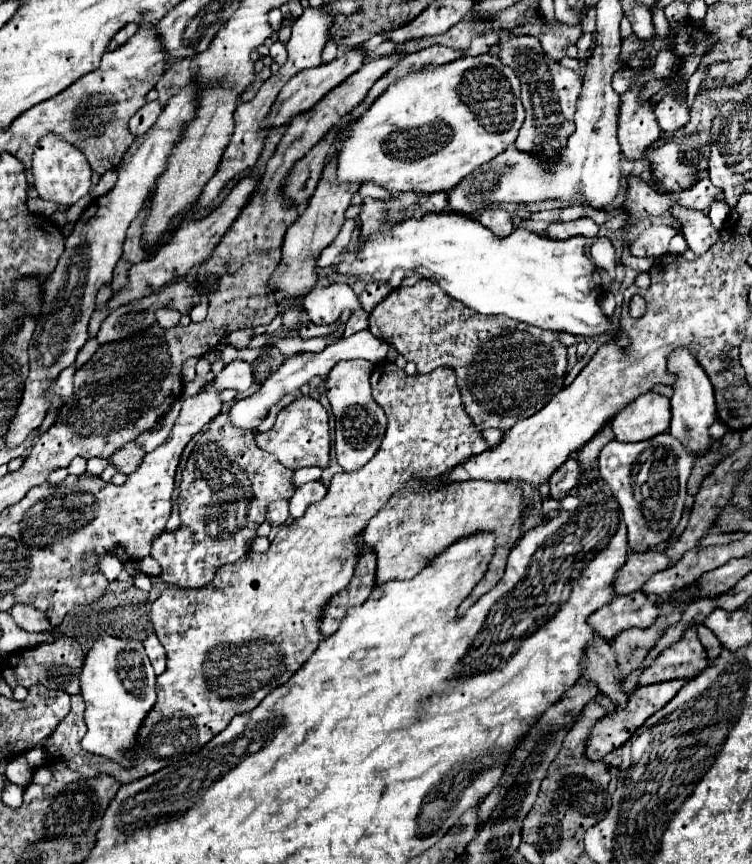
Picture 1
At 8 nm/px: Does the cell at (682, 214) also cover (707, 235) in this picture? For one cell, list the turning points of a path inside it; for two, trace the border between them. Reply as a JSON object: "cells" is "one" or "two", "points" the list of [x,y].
{"cells":"one","points":[[698,220]]}

